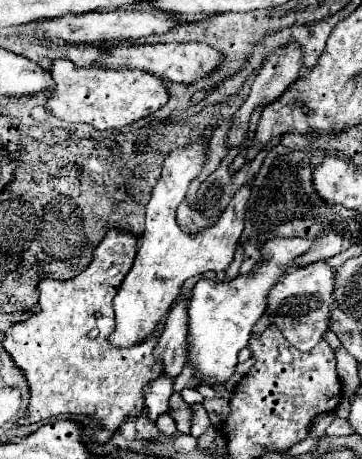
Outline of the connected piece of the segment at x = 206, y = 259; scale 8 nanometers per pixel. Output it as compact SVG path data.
M193 143L165 157L159 183L153 187L151 199L147 203L145 233L139 241L133 267L123 279L121 289L113 301L117 325L115 325L115 331L109 335L109 343L113 343L115 347L125 349L149 339L155 333L161 333L165 317L169 315L171 305L179 297L183 283L205 271L215 271L215 273L227 271L227 267L233 261L235 247L243 231L243 215L245 215L251 185L241 187L231 199L229 207L219 217L217 225L209 227L199 235L183 233L175 221L177 205L185 199L189 183L203 169L205 153L207 153L207 143Z

